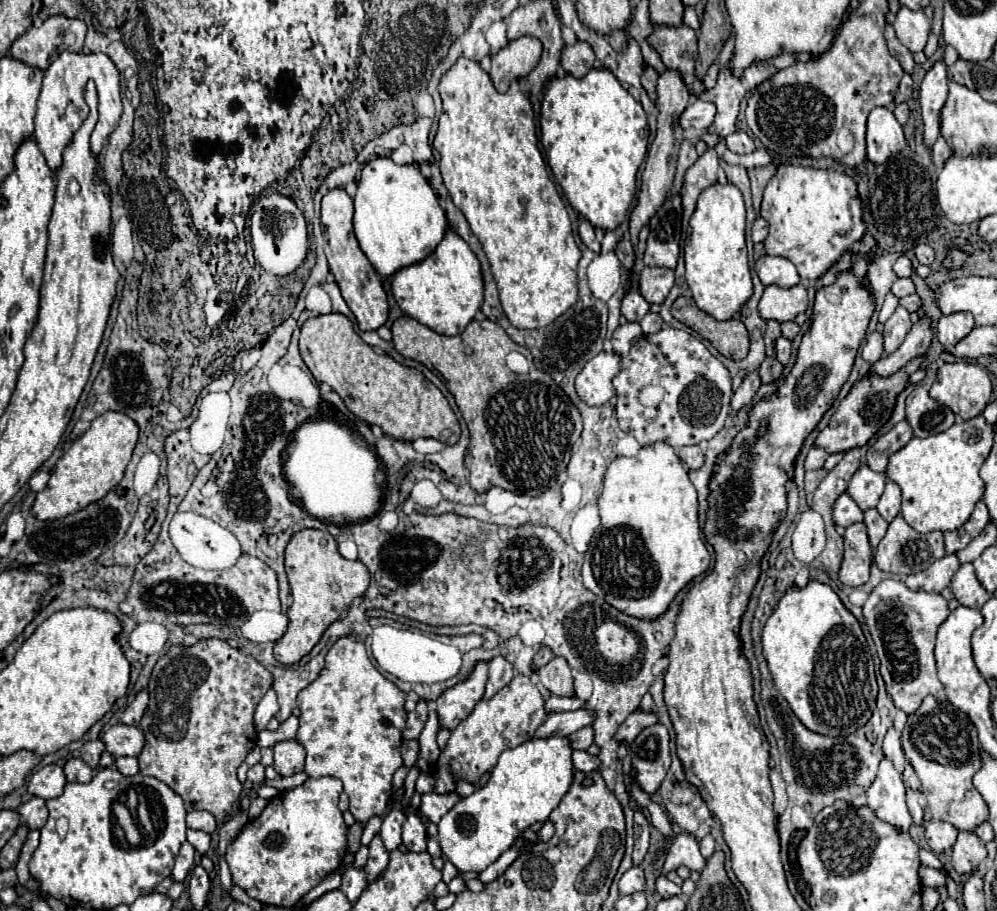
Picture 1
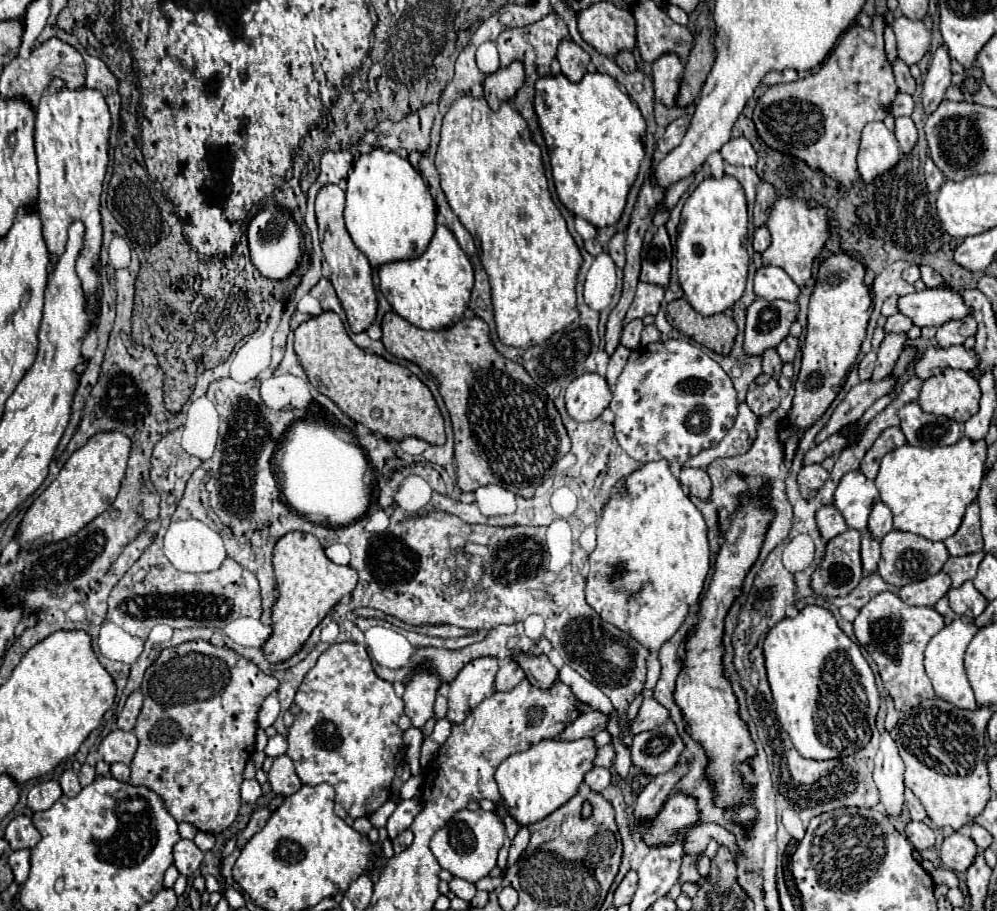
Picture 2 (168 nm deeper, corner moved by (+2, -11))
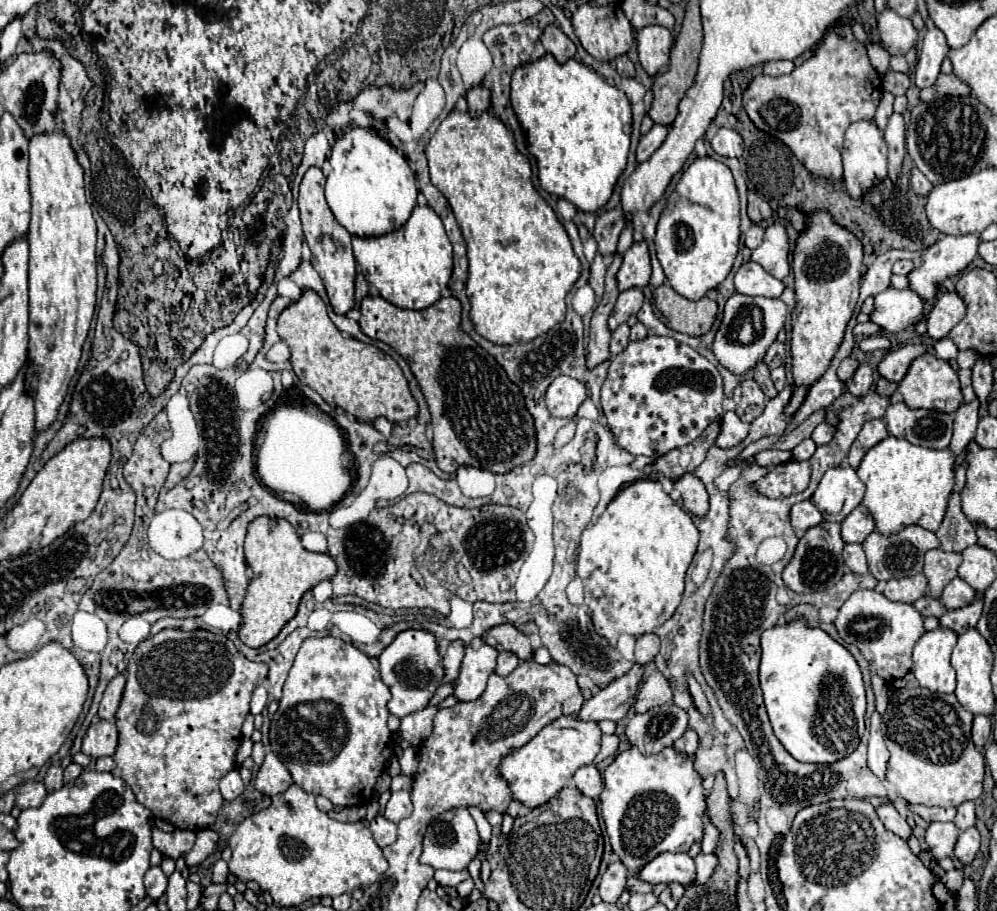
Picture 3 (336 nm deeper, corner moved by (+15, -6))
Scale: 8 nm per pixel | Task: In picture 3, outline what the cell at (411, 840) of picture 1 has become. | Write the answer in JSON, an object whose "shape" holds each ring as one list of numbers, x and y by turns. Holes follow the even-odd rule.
{"shape":[[376,816,370,822,370,832,380,848,386,848,388,844,392,844,396,840,396,824,386,820,384,816]]}

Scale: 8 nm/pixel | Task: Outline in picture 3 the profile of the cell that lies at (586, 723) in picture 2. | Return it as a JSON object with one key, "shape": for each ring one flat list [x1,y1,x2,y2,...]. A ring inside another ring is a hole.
{"shape":[[634,664,624,676,610,682,606,688,602,688,596,696,584,702,582,710,578,712,578,718,584,720,622,720,630,706,634,704,636,692,644,680,646,668,642,664]]}

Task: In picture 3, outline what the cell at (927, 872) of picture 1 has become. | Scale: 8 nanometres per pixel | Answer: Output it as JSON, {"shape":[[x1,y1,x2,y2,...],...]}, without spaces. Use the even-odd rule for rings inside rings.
{"shape":[[952,868,952,870,948,870,944,876,942,876,942,882,956,894,958,890,960,890,960,886,962,886,962,882,964,882,964,870,962,868]]}

